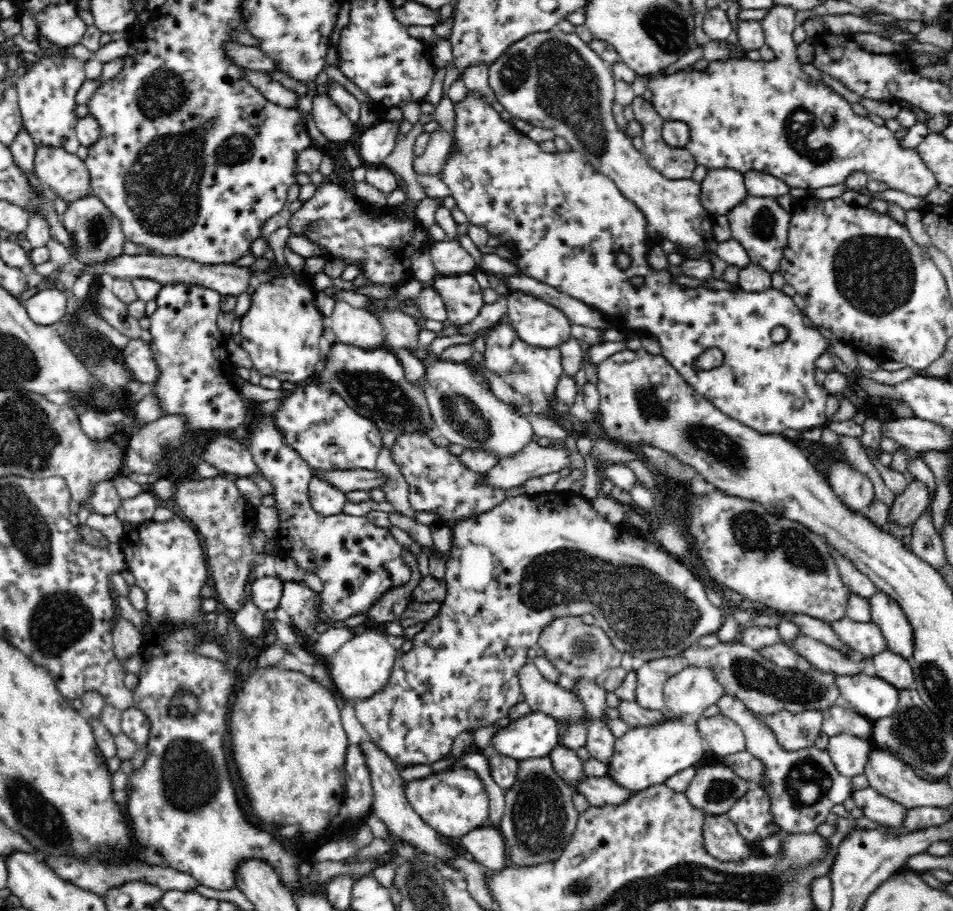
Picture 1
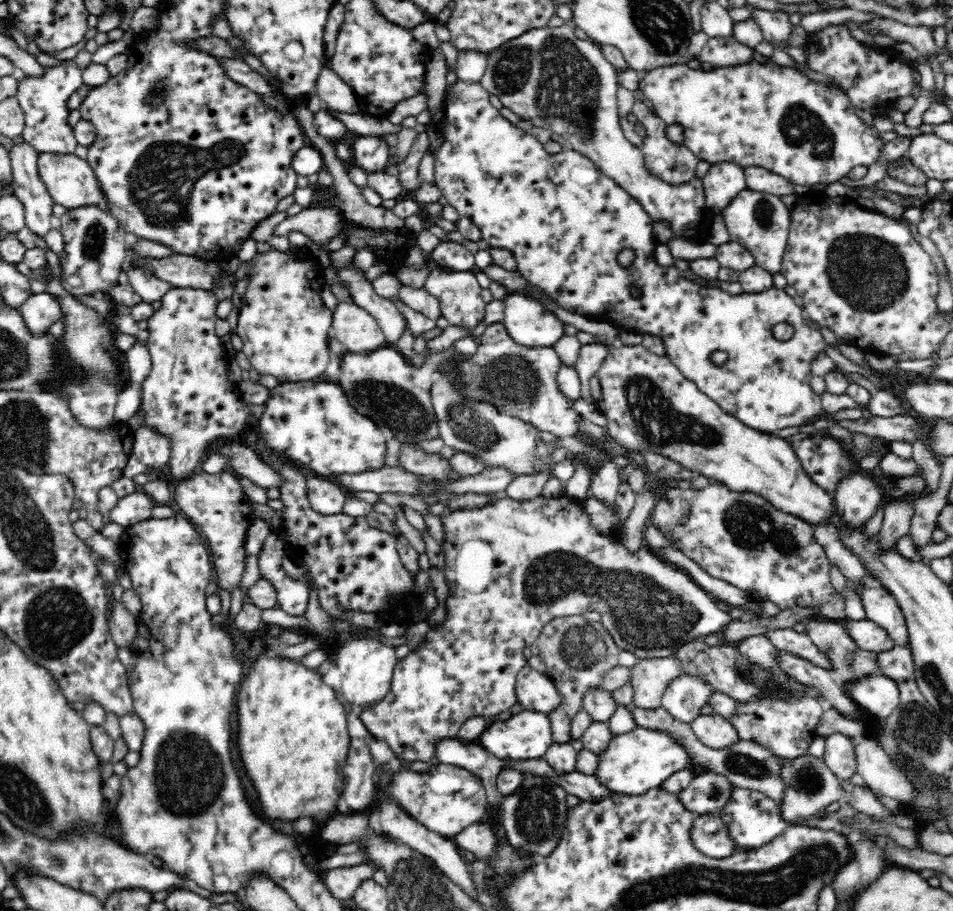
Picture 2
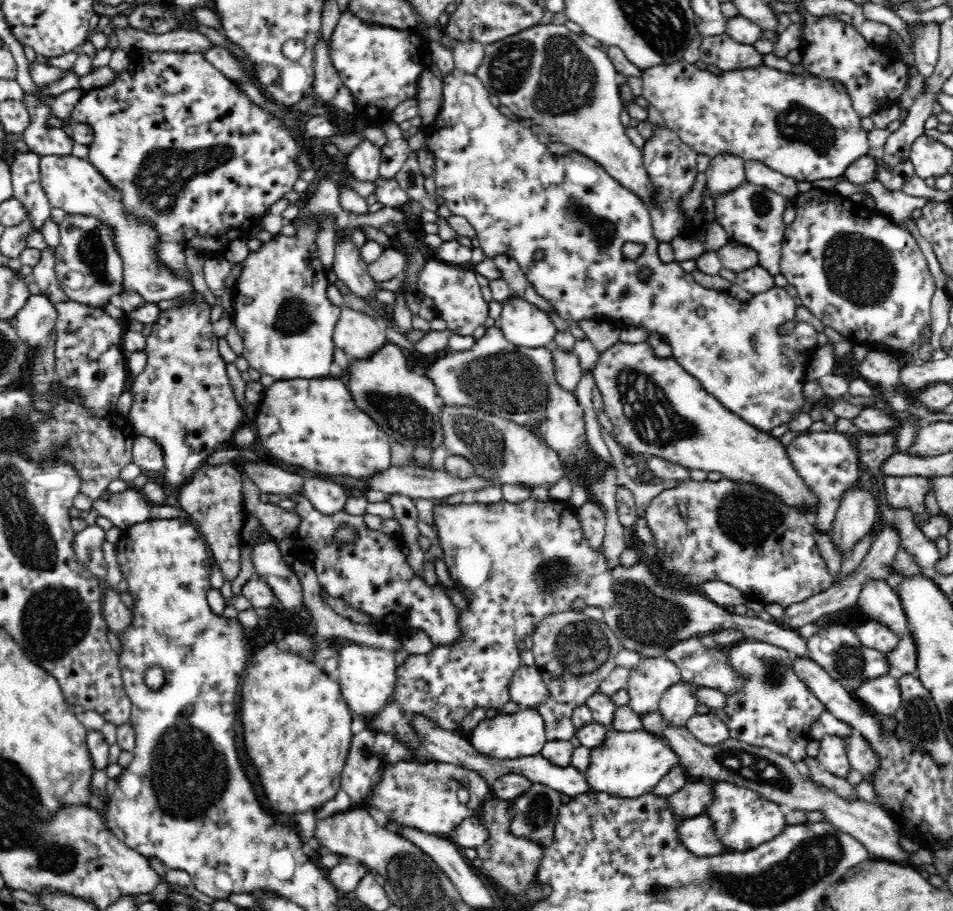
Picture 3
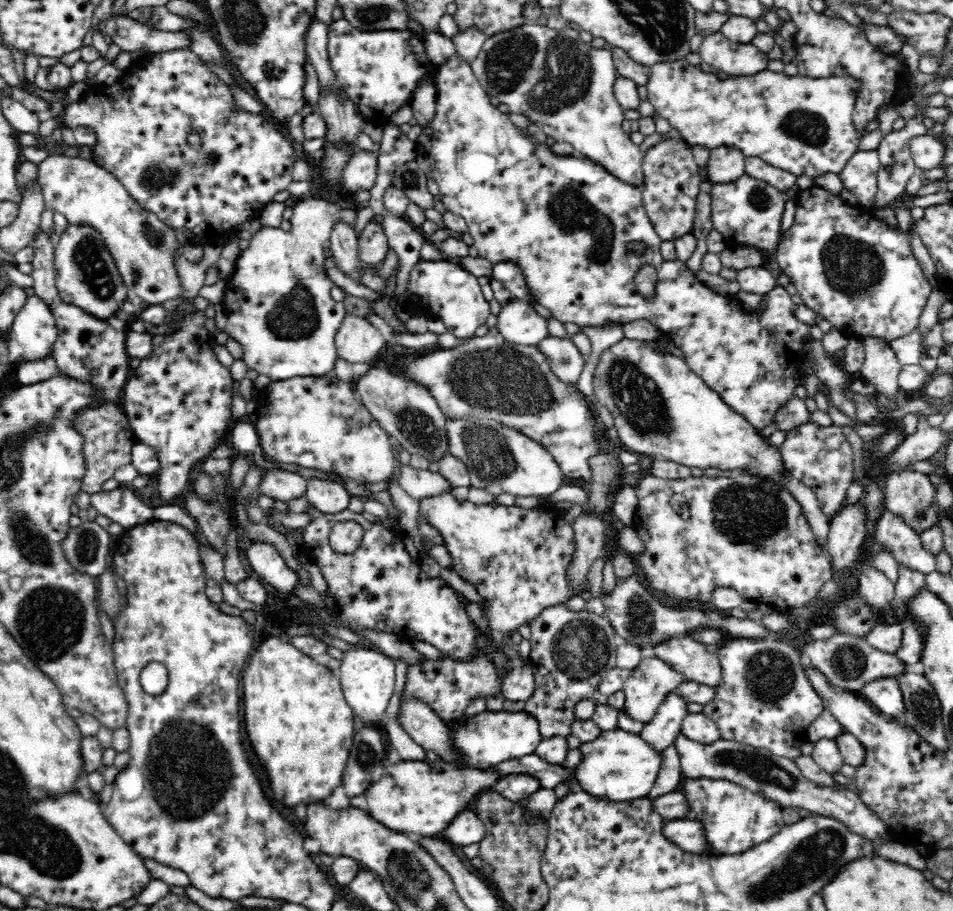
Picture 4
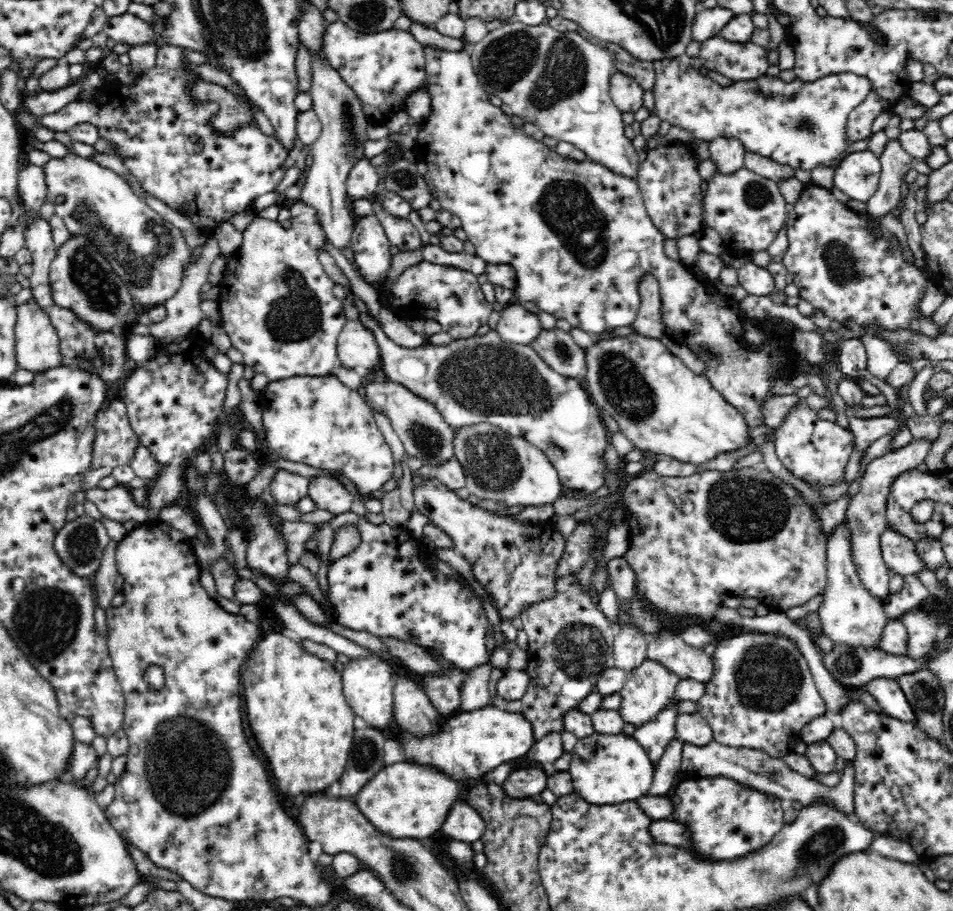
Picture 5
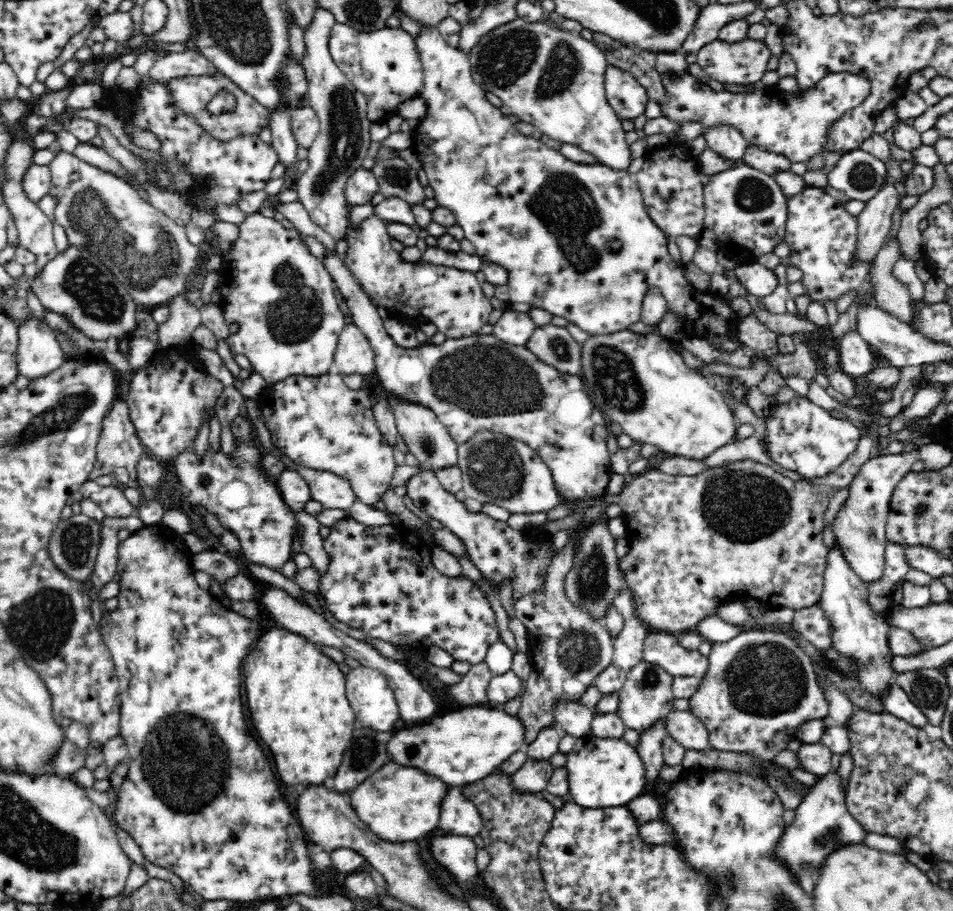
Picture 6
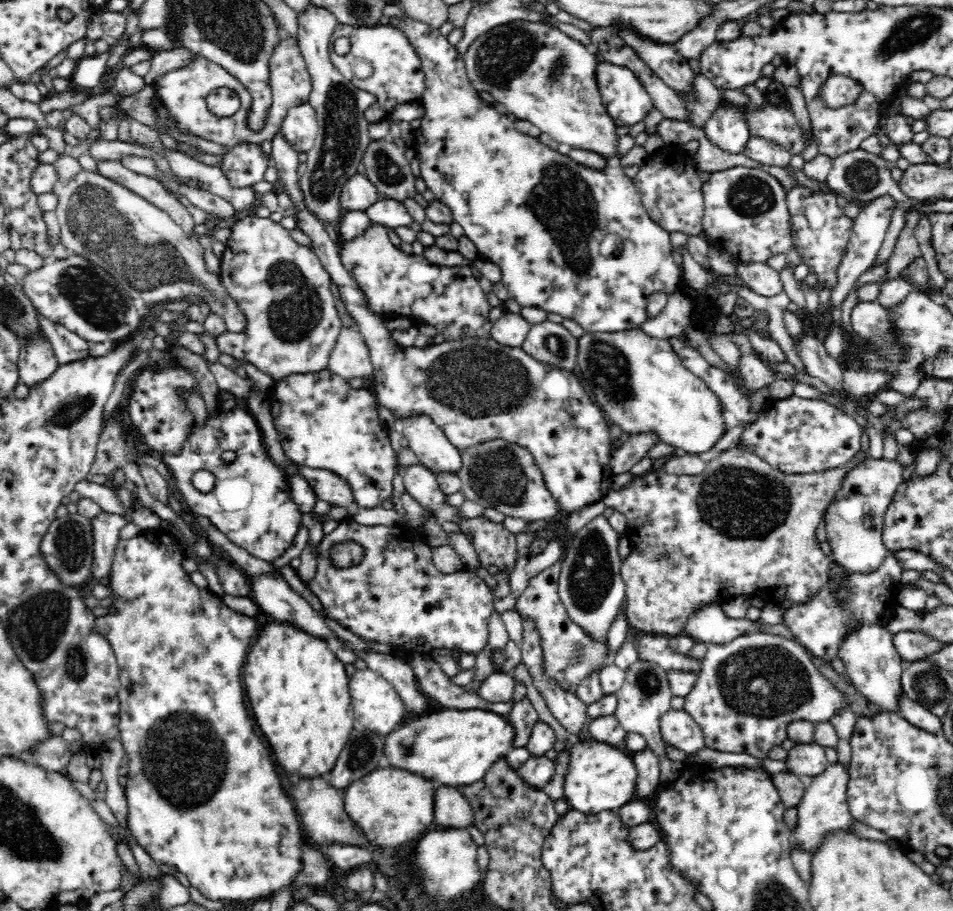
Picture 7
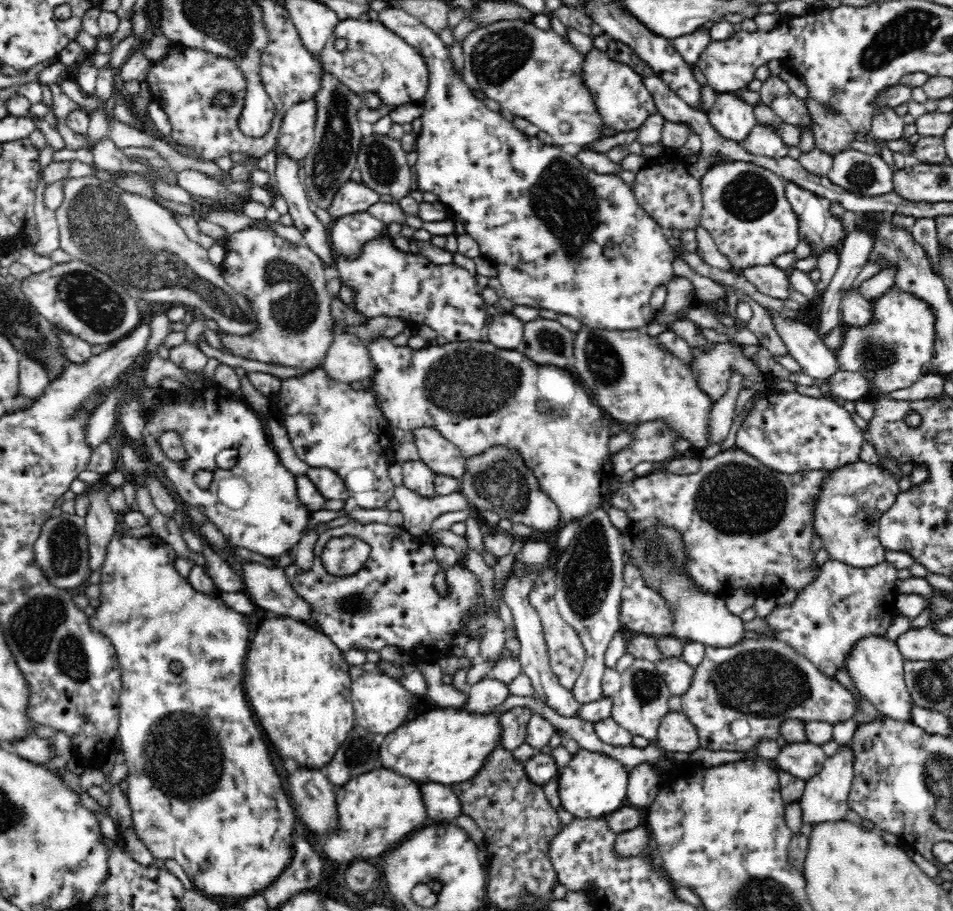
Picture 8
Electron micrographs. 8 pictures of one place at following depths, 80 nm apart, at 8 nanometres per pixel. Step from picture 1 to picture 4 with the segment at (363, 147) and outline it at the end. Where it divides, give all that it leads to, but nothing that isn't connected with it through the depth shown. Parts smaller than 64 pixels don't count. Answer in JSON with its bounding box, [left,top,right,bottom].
[341,150,377,193]

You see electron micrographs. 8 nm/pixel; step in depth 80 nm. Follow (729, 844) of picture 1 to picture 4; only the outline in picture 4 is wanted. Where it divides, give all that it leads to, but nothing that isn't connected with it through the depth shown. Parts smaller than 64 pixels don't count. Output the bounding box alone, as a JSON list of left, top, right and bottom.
[663,819,713,854]

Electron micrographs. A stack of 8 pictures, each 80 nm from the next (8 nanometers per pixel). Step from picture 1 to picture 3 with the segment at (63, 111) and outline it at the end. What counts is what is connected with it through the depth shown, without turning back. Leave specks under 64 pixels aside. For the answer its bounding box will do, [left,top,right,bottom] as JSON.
[21,68,80,157]

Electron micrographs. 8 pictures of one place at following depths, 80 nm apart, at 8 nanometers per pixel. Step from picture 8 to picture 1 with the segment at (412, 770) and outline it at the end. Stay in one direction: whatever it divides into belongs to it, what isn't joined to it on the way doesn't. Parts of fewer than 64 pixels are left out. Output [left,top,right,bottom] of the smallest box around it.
[494,713,561,762]

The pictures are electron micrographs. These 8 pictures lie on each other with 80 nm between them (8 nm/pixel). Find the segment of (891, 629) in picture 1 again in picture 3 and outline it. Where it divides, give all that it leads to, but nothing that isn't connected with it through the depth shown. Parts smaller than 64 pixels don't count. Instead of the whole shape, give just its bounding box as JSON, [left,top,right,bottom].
[856,580,909,639]

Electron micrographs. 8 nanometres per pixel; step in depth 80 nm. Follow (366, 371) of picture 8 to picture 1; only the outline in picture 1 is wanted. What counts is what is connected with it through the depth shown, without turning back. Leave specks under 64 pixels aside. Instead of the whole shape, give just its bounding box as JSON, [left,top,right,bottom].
[330,301,383,350]

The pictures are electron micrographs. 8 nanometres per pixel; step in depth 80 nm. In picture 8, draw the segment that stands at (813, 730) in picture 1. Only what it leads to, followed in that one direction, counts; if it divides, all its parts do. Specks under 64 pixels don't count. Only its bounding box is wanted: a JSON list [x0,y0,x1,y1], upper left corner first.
[680,635,854,753]

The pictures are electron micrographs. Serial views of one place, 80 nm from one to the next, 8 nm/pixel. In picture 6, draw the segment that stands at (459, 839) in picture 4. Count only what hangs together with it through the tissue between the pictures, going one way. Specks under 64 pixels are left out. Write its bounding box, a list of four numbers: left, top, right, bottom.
[439,787,484,838]

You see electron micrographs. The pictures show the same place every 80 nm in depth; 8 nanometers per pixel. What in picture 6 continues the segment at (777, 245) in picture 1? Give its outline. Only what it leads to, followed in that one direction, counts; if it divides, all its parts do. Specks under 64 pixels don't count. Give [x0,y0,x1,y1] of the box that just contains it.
[703,164,788,259]

